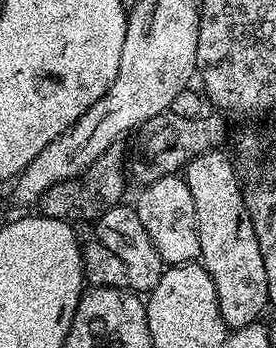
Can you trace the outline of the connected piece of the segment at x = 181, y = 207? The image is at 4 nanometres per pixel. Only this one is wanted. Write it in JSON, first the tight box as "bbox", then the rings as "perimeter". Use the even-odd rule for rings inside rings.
{"bbox":[133,176,200,266],"perimeter":[[[182,176],[162,177],[142,190],[143,193],[133,208],[137,211],[137,219],[149,231],[149,239],[153,239],[153,247],[157,247],[157,255],[161,255],[164,266],[189,265],[200,260],[199,228],[197,227],[197,211],[193,203],[193,195],[189,195],[189,187]]]}

